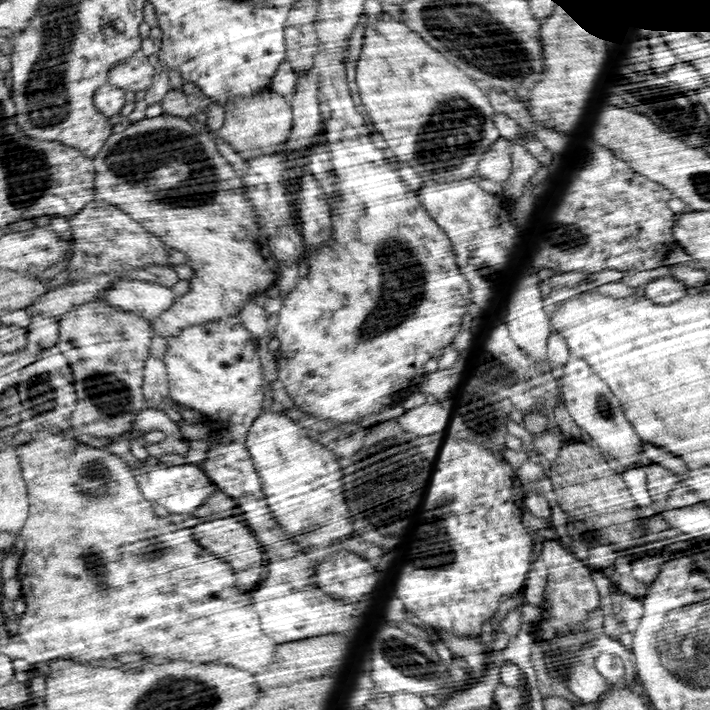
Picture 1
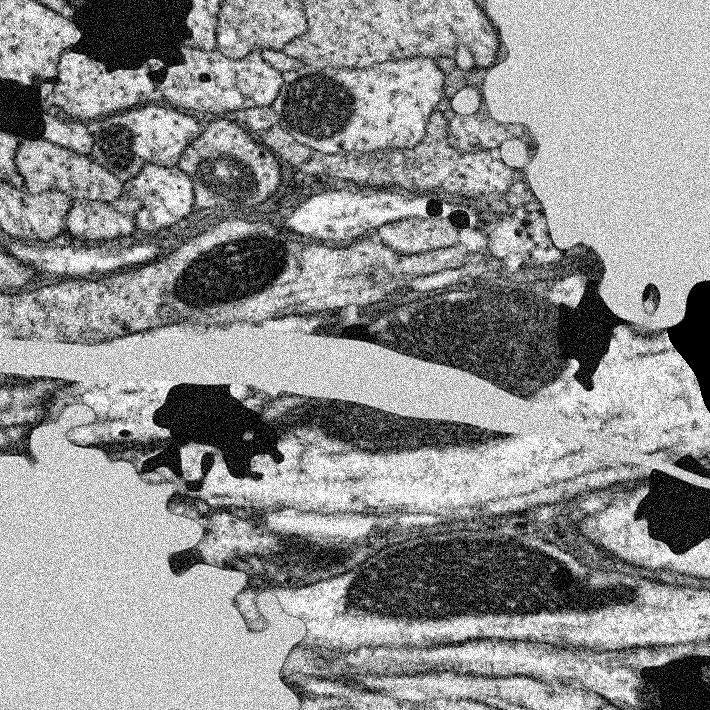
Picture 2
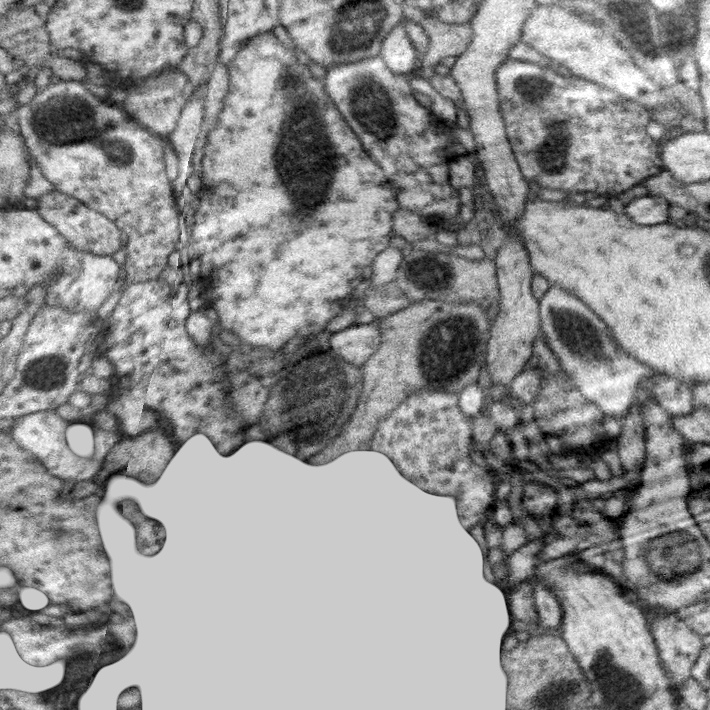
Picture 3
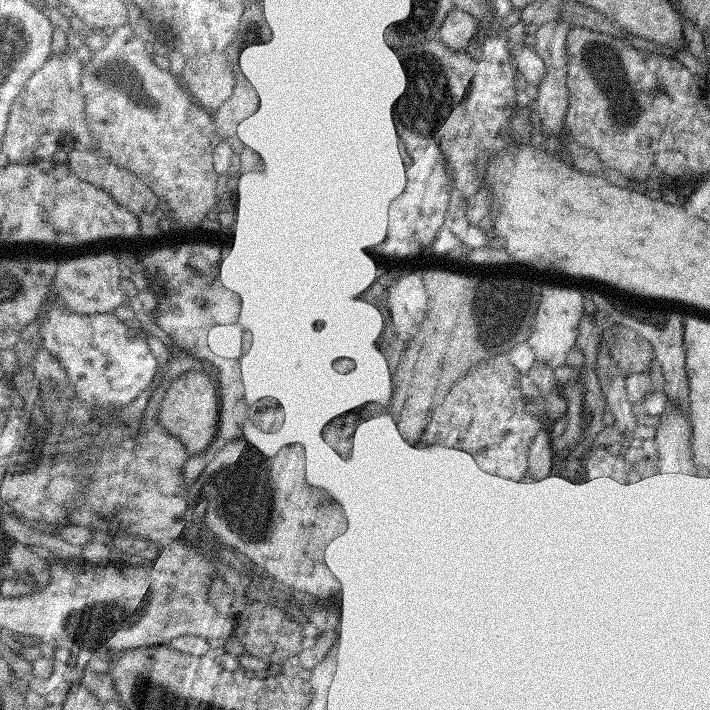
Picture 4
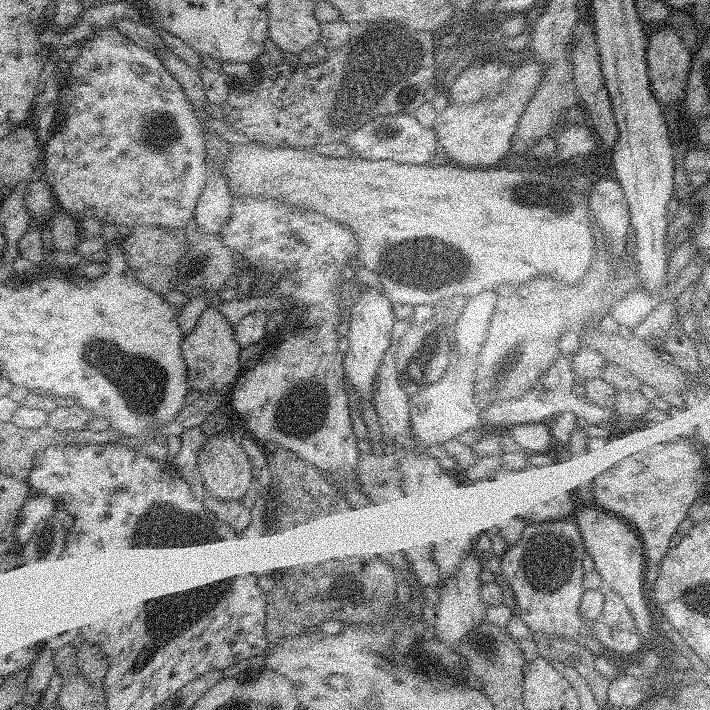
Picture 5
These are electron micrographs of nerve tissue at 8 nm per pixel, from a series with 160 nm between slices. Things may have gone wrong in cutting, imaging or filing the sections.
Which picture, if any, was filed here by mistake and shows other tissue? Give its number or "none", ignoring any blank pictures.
2

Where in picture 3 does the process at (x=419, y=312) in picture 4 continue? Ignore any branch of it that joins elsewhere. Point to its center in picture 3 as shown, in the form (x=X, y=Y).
(x=359, y=344)

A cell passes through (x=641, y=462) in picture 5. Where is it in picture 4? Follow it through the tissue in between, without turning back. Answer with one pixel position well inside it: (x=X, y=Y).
(x=605, y=472)

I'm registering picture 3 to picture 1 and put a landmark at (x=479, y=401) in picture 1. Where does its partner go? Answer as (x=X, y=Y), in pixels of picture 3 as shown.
(x=445, y=325)

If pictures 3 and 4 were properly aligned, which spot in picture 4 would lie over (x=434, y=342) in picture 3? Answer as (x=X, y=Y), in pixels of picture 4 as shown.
(x=481, y=289)

